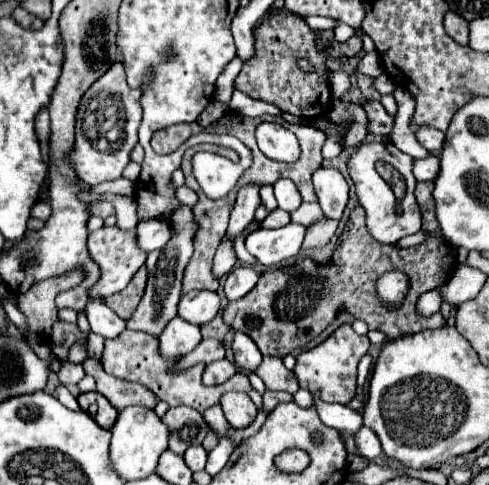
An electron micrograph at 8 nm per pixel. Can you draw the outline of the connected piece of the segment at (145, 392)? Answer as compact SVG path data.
M88 357L82 367L84 367L86 375L92 375L96 379L96 391L102 393L118 411L128 405L144 405L148 409L156 407L158 399L150 389L146 389L140 383L130 383L130 381L104 373L98 359Z

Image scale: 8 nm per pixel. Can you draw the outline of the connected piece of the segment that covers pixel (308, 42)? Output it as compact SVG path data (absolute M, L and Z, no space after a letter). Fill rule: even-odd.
M274 13L256 27L256 55L242 67L240 75L236 77L236 89L248 97L274 103L284 113L302 119L322 117L328 113L332 103L326 77L322 73L302 73L296 65L296 59L300 57L312 61L316 69L326 69L326 55L324 51L316 49L316 33L304 23L304 19L296 15Z

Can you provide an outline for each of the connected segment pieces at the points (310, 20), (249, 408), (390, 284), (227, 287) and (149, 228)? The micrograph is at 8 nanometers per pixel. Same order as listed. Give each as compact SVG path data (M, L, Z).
M306 17L306 23L312 27L312 29L320 29L320 31L334 31L336 29L336 21L334 19L328 19L328 17Z
M230 391L226 395L222 395L222 411L228 419L228 423L236 429L244 429L248 427L254 417L256 417L256 405L252 403L252 399L246 393L238 393L238 391Z
M388 271L376 281L378 301L386 307L400 305L408 293L408 277L402 271Z
M234 267L224 281L224 293L230 301L236 301L242 299L246 293L250 293L256 283L258 273L252 267Z
M140 221L138 223L138 245L144 251L162 249L170 239L170 223L166 221Z

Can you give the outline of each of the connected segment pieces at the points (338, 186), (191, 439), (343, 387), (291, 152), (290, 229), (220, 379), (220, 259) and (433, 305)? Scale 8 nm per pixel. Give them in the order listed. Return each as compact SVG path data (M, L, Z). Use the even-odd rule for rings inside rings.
M320 167L312 175L318 205L330 219L340 219L348 203L348 183L342 173L334 167Z
M170 407L162 421L170 429L170 449L178 455L184 455L190 445L200 445L210 429L202 413L192 407Z
M350 325L338 327L324 343L296 357L294 375L298 379L300 389L308 389L312 395L318 393L318 399L326 403L350 403L356 395L356 369L360 359L366 355L368 347L368 337L356 335Z
M260 123L256 127L256 141L260 151L274 161L294 163L300 157L300 145L296 135L278 123Z
M288 223L280 229L258 229L246 237L246 249L250 255L258 259L262 265L276 265L284 259L296 257L302 239L304 239L304 225Z
M228 359L214 361L214 363L206 365L206 371L204 371L204 385L224 383L224 381L230 379L234 373L236 373L236 367L234 367L234 363L230 363Z
M222 241L222 245L216 251L214 257L214 275L216 277L224 277L234 265L236 265L236 251L234 251L234 243L232 241Z
M432 289L432 291L426 291L420 299L418 299L418 311L422 315L432 315L432 313L438 313L440 311L440 305L442 305L442 297L440 297L440 291Z

